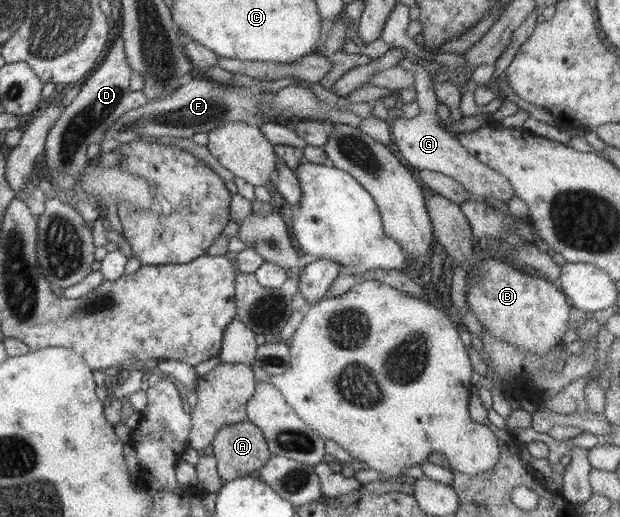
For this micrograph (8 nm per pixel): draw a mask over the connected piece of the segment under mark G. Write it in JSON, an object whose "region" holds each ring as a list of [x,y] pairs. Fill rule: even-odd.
{"region":[[[412,67],[413,88],[415,90],[415,101],[418,105],[418,114],[412,118],[399,117],[394,120],[390,127],[384,120],[375,117],[372,113],[368,118],[362,118],[358,125],[360,132],[368,135],[374,141],[386,146],[390,140],[398,149],[398,154],[406,163],[410,163],[413,168],[427,168],[430,171],[441,172],[442,175],[448,175],[460,183],[466,191],[469,191],[471,197],[490,197],[496,201],[507,202],[514,195],[512,186],[498,172],[490,167],[480,163],[472,155],[468,154],[456,135],[443,129],[440,126],[440,119],[436,116],[437,101],[434,97],[433,83],[429,73],[423,67]],[[391,132],[391,139],[390,139]]]}

